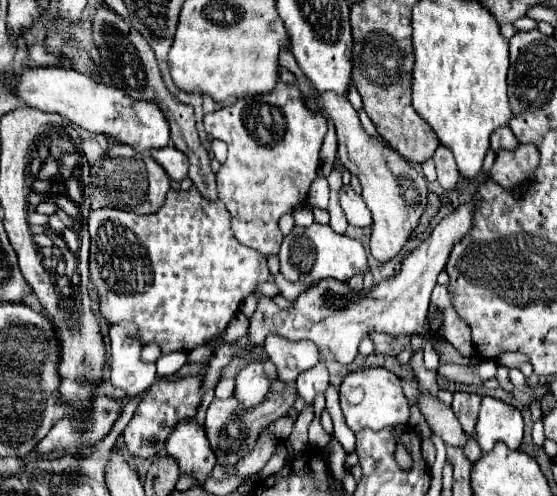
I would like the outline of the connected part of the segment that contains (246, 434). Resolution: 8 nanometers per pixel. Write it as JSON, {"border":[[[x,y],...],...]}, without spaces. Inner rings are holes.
{"border":[[[287,384],[285,390],[281,390],[281,392],[271,392],[255,408],[241,408],[241,404],[237,404],[235,398],[227,398],[227,400],[215,398],[207,410],[205,434],[209,436],[209,444],[217,456],[217,462],[225,464],[227,468],[237,464],[237,460],[241,460],[241,456],[245,456],[245,452],[253,450],[263,428],[267,428],[271,422],[287,416],[287,412],[293,408],[295,400],[297,400],[297,392],[295,392],[293,384]]]}

